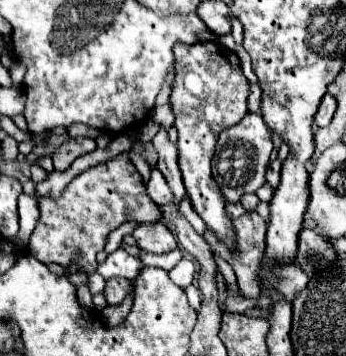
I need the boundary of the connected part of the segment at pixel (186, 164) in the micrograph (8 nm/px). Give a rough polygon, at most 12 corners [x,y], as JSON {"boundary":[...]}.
{"boundary":[[217,41],[175,43],[171,109],[195,213],[229,247],[235,227],[211,175],[221,129],[249,81]]}

